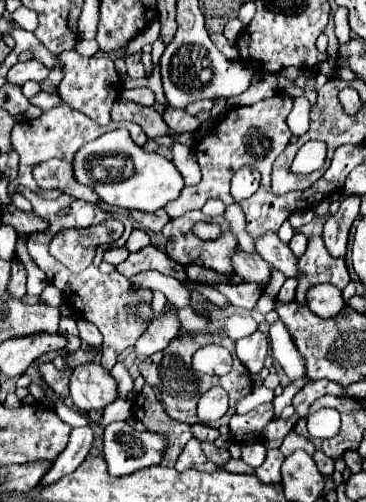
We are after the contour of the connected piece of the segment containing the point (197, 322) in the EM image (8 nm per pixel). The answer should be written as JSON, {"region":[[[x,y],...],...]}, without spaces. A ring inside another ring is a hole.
{"region":[[[181,309],[177,311],[177,317],[181,319],[181,325],[183,325],[183,331],[193,331],[193,329],[203,329],[209,319],[203,319],[199,315],[195,315],[191,309]]]}

